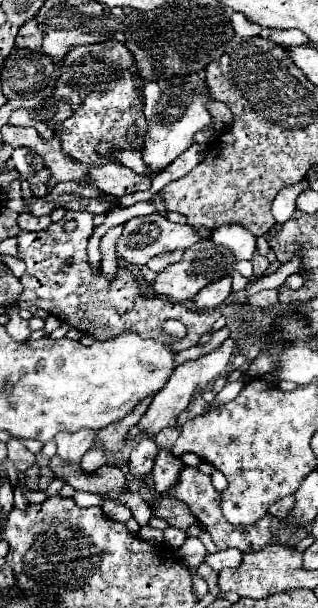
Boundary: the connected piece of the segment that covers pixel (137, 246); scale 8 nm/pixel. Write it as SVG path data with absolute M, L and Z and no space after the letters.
M145 215L145 217L133 217L131 221L125 223L125 229L123 229L123 235L117 239L117 257L131 263L131 265L145 265L151 257L159 255L159 253L167 253L167 251L175 251L175 249L181 249L185 251L187 247L195 245L197 241L203 241L203 239L209 239L209 237L203 237L193 225L185 223L171 223L167 217L163 215Z

